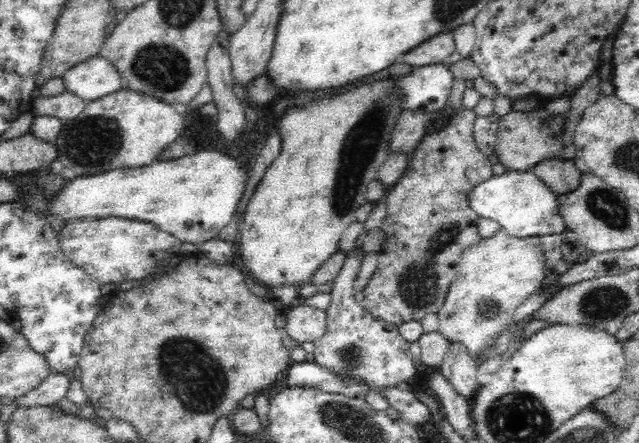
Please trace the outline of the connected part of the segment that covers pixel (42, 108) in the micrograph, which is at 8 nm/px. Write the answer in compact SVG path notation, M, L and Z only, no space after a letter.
M66 90L54 97L41 95L33 99L32 112L34 115L46 115L65 121L78 117L84 111L86 104L87 101L85 99Z

